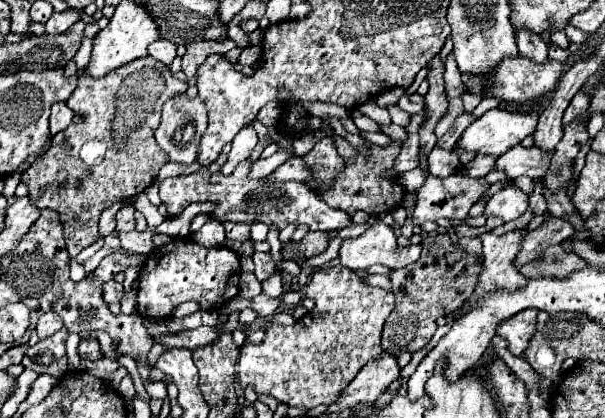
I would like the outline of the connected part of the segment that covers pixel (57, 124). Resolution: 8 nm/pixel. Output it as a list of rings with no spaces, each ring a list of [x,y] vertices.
[[[55,103],[51,107],[51,117],[49,117],[49,125],[51,125],[51,133],[59,133],[63,131],[73,119],[73,111],[65,105],[65,103]]]

